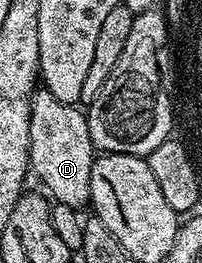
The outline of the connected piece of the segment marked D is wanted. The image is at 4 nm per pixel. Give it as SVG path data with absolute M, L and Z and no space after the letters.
M43 86L38 87L29 101L29 166L32 175L41 179L42 186L46 188L44 191L56 203L84 209L83 206L89 204L91 166L95 159L86 113L77 104L59 102L59 98Z

